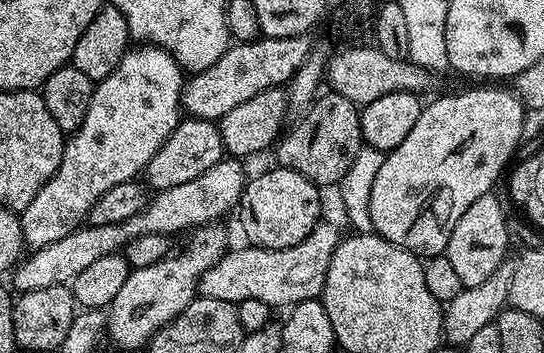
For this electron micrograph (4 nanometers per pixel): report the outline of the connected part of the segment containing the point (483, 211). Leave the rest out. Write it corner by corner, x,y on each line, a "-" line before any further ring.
490,193
479,197
459,217
459,225
451,233
451,241
444,249
444,255
451,261
451,266
456,270
459,281
463,281
465,287
474,287
487,281
499,265
506,262
509,251
509,223
505,220
505,207
496,199
496,194

